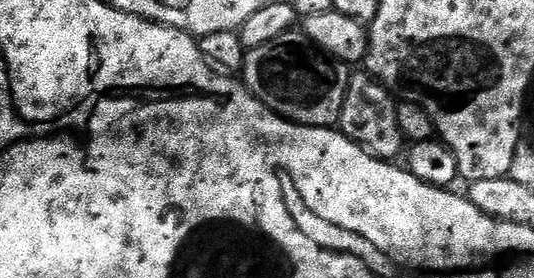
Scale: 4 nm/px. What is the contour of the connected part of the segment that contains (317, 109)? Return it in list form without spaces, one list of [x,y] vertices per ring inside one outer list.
[[[290,30],[265,45],[248,49],[243,67],[245,87],[268,111],[312,128],[340,125],[350,75],[350,65],[316,48],[301,30]]]

